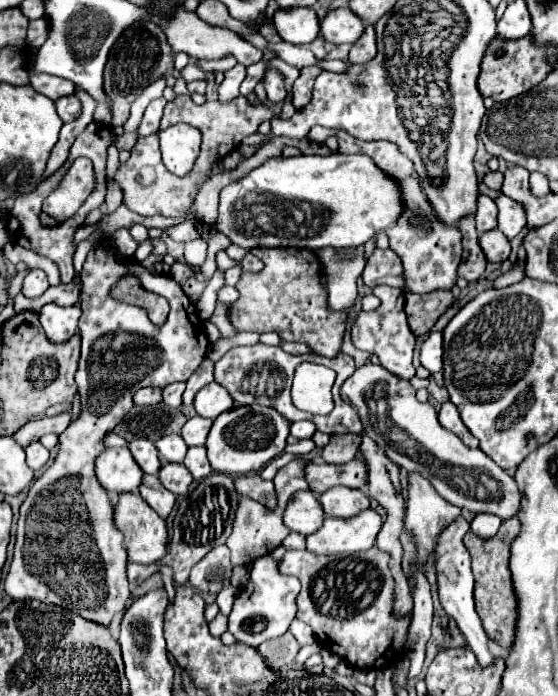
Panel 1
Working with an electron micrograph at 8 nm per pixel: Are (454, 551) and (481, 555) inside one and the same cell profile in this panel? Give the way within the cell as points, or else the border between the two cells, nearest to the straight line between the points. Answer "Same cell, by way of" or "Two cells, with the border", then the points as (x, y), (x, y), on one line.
Two cells, with the border (470, 531), (464, 536), (463, 543), (471, 556), (471, 567), (475, 578), (473, 589), (475, 609), (488, 635)

